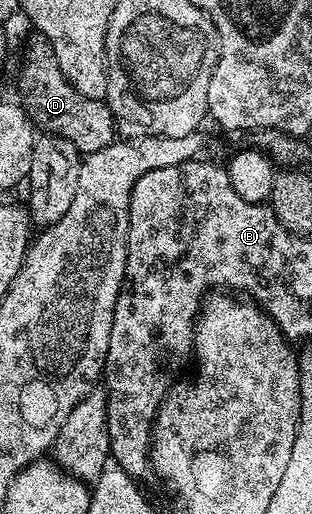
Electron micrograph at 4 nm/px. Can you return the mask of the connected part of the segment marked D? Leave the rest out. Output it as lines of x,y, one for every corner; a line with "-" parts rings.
33,31
31,35
28,45
24,48
24,65
20,68
19,99
28,119
41,133
61,136
66,138
66,142
74,142
81,154
110,146
112,141
117,139
118,133
107,103
78,94
78,90
70,86
66,74
62,74
58,58
54,58
54,50
48,39
38,31

